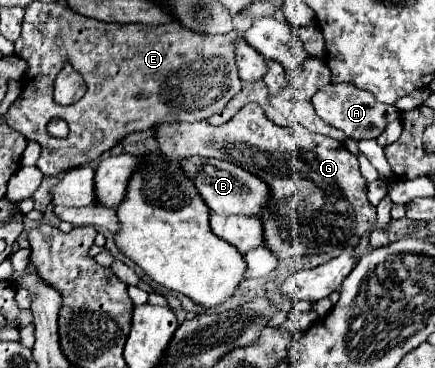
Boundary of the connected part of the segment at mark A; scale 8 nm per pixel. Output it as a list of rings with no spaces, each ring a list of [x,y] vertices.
[[[346,83],[324,85],[322,89],[318,89],[318,93],[314,93],[314,97],[310,101],[312,101],[312,107],[322,121],[326,121],[328,125],[344,131],[354,141],[376,139],[386,129],[388,123],[392,123],[400,117],[396,107],[384,105],[384,103],[376,101],[372,93],[366,93],[366,91],[356,89],[354,85],[346,85]]]

